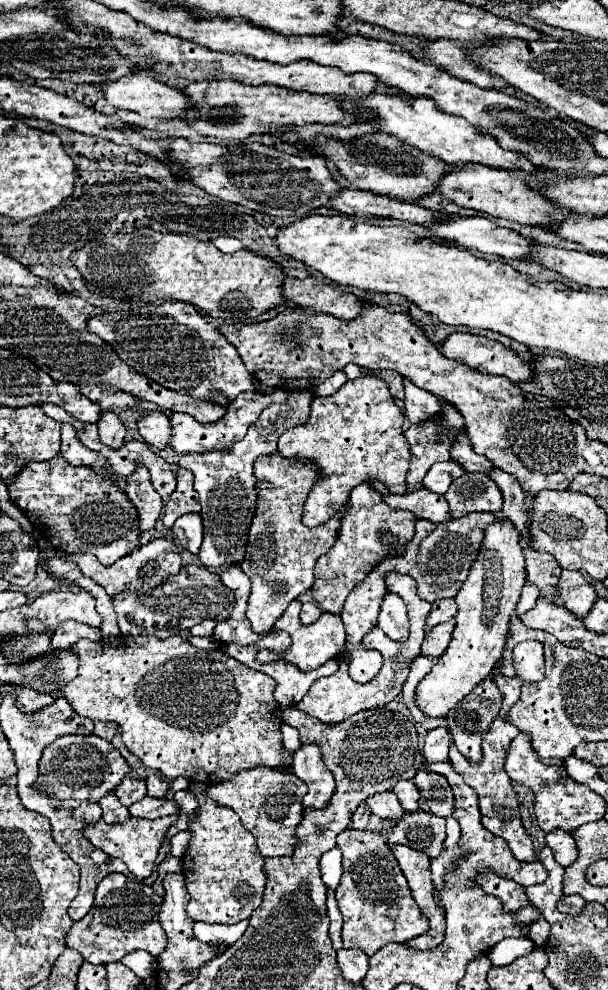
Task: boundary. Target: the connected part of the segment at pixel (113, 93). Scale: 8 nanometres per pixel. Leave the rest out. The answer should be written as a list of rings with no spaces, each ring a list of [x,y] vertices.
[[[133,71],[125,77],[121,77],[119,81],[105,81],[99,87],[101,87],[101,93],[109,105],[119,107],[119,109],[137,111],[143,117],[173,119],[173,117],[185,117],[187,115],[187,97],[179,89],[173,89],[173,87],[153,79],[147,71],[141,71],[141,73]]]

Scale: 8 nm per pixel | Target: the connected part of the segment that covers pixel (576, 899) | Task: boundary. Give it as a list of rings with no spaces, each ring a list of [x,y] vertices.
[[[563,895],[563,897],[559,899],[559,903],[557,903],[557,909],[559,909],[561,913],[575,915],[575,913],[583,911],[583,905],[585,905],[583,897],[579,897],[579,895]]]

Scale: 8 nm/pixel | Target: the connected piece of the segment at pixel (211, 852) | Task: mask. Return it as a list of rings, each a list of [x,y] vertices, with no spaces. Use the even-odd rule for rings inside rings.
[[[191,785],[197,793],[199,807],[197,817],[191,821],[193,837],[183,855],[183,875],[191,901],[187,903],[187,915],[193,921],[203,923],[239,923],[249,919],[261,905],[265,891],[263,857],[257,851],[255,837],[241,825],[239,817],[227,807],[217,807],[203,795],[201,785]]]

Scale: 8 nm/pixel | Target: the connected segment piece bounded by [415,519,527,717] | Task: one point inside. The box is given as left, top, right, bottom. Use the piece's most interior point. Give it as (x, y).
(487, 600)

